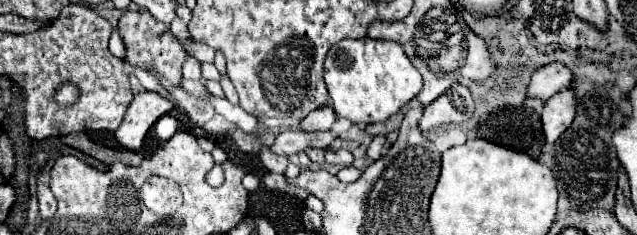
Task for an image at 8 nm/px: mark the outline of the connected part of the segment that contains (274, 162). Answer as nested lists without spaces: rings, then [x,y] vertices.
[[[264,147],[264,149],[260,151],[260,159],[262,159],[262,165],[264,165],[268,171],[274,171],[274,173],[286,173],[288,157],[276,155],[276,153],[272,153],[268,147]]]

